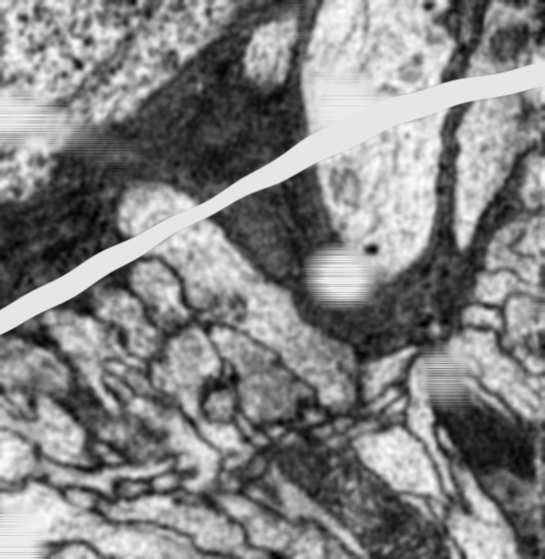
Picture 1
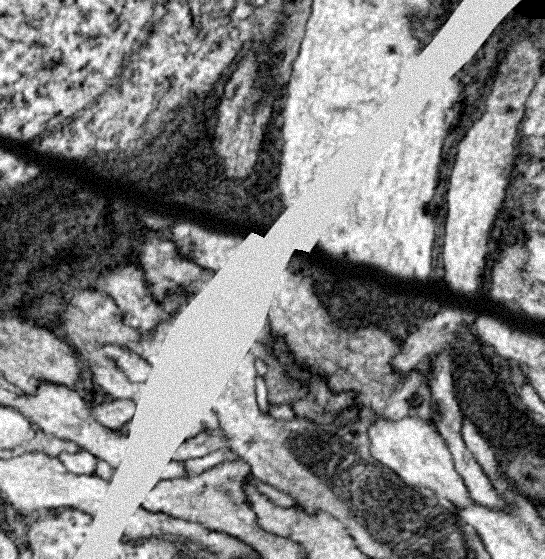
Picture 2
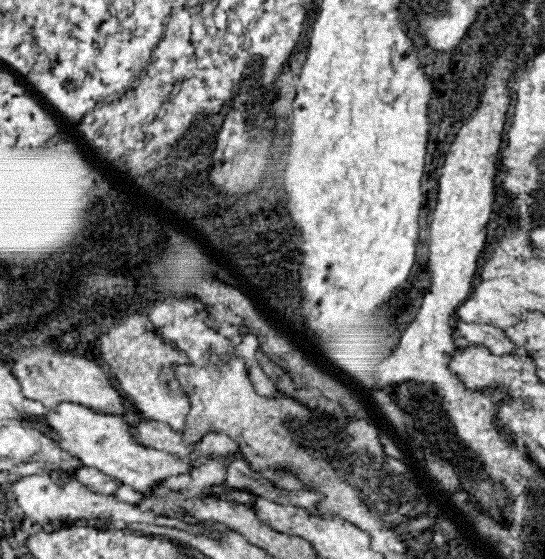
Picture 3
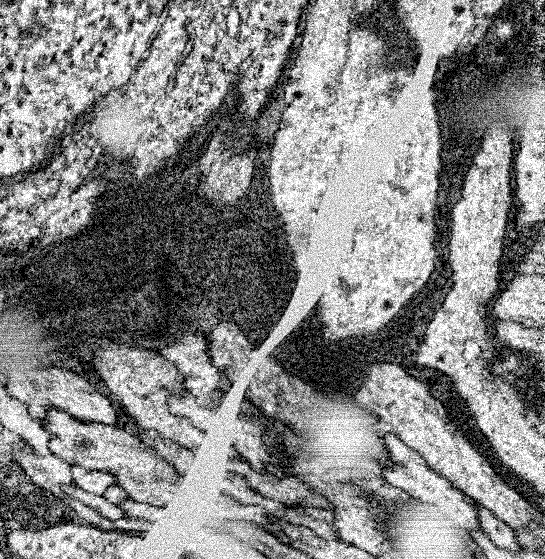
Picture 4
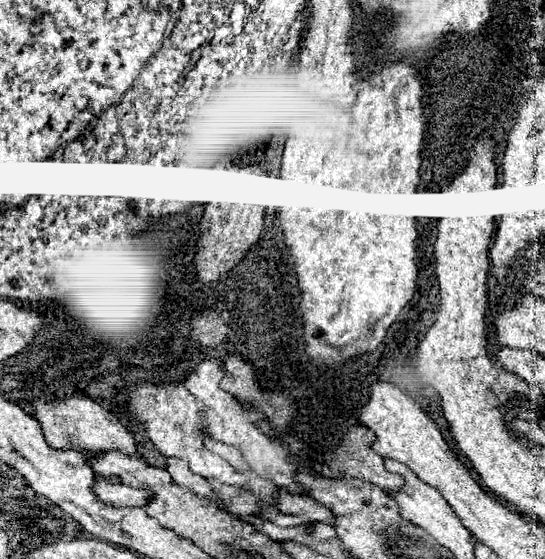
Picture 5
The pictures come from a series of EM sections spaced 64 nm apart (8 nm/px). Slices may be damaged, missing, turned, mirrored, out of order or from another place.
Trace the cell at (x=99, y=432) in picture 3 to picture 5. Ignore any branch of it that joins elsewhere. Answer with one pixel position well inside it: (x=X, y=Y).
(x=176, y=508)

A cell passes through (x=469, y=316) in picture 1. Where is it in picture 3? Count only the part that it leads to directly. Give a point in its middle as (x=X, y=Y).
(x=496, y=340)

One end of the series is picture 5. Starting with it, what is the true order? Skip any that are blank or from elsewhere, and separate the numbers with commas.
5, 4, 3, 2, 1

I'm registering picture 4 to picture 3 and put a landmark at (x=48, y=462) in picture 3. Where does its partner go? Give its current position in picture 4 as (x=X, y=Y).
(x=33, y=462)

